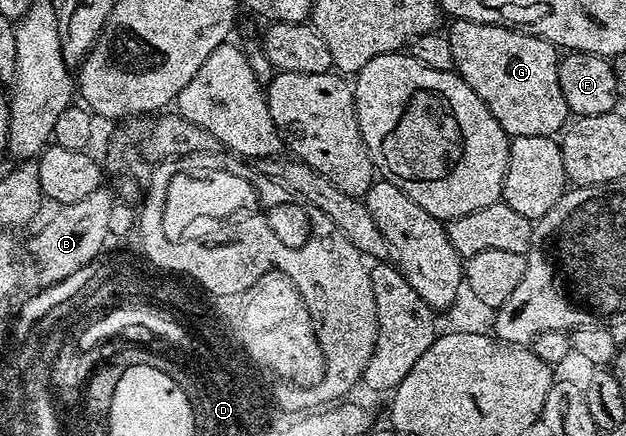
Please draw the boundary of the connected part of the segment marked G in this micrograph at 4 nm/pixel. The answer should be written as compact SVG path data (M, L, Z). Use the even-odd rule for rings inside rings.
M452 19L450 23L451 29L446 29L445 35L453 50L454 71L475 91L477 98L481 98L481 102L489 106L489 114L497 118L508 137L555 136L564 131L569 113L559 81L561 56L554 44L534 31L507 28L503 24L482 24L456 19Z

